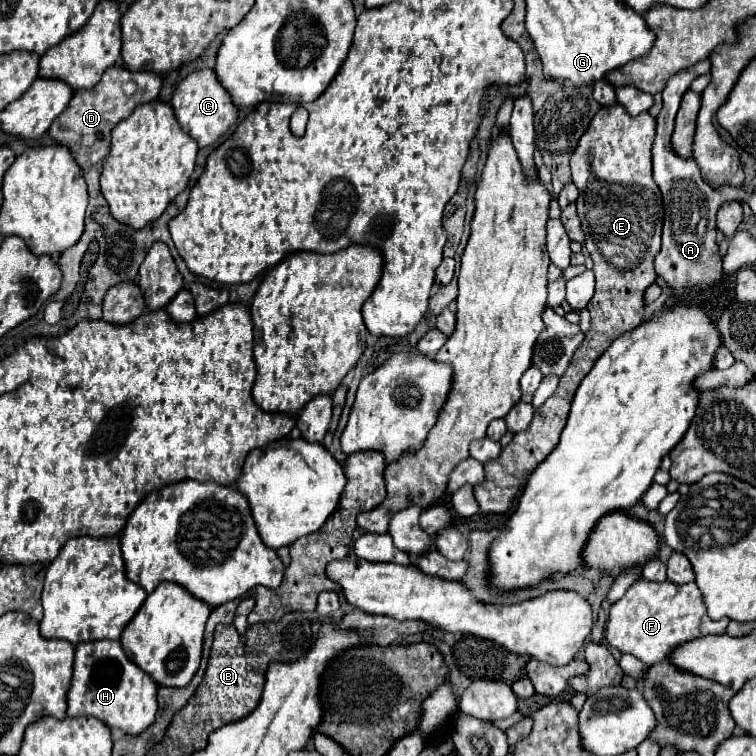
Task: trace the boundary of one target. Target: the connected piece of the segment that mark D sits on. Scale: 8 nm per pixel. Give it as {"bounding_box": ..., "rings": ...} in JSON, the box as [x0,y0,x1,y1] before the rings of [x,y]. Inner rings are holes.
{"bounding_box":[49,65,161,167],"rings":[[[113,65],[109,67],[101,81],[91,89],[75,91],[65,113],[61,113],[53,125],[49,127],[49,135],[61,143],[67,145],[73,151],[73,157],[79,161],[81,167],[95,165],[97,161],[105,159],[109,155],[109,141],[111,141],[111,129],[125,119],[133,109],[141,103],[153,101],[159,95],[161,89],[161,75],[155,71],[129,71],[127,67]],[[125,83],[135,83],[133,93],[125,91]]]}

